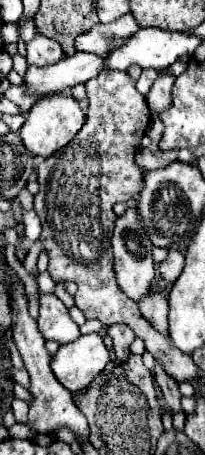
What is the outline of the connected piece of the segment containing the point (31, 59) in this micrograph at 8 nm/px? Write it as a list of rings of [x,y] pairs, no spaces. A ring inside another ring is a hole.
[[[34,35],[32,41],[26,43],[26,49],[28,49],[28,63],[32,65],[38,65],[38,67],[44,67],[44,65],[50,65],[50,63],[56,63],[64,57],[64,51],[60,47],[60,43],[56,43],[54,39],[48,39],[44,35]]]

